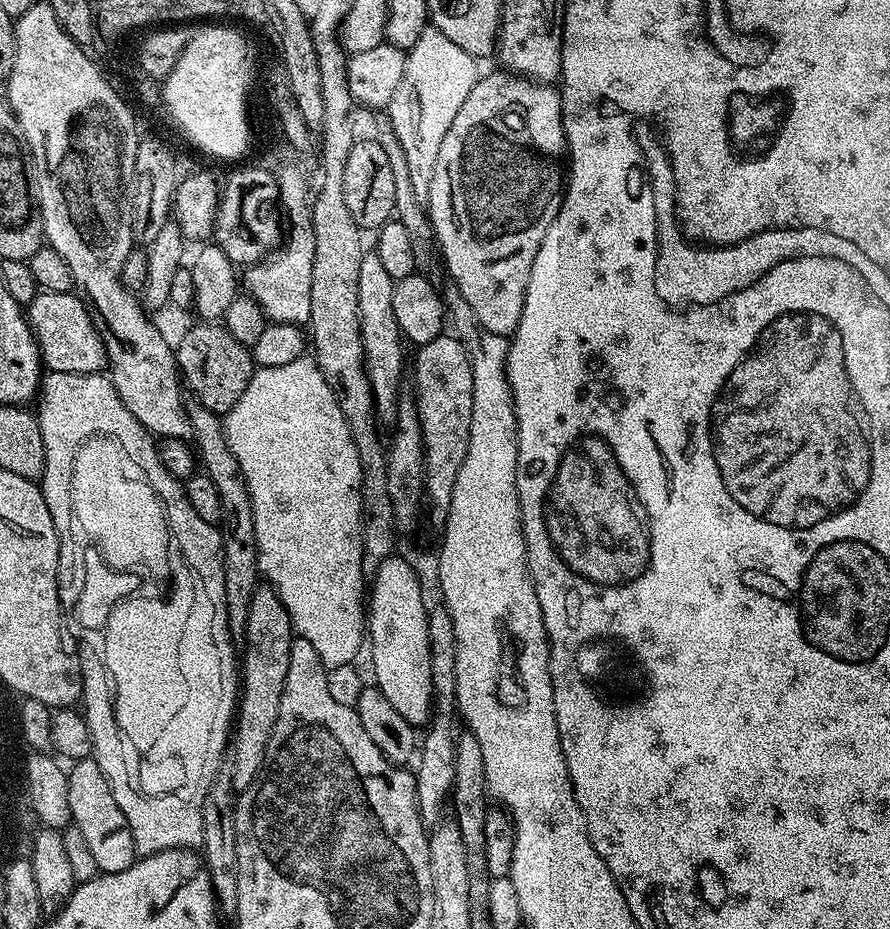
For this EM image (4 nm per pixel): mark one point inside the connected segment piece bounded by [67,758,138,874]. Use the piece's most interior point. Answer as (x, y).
(94, 810)

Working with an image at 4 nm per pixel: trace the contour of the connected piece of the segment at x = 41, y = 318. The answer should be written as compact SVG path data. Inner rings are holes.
M37 291L36 297L26 306L28 325L40 347L40 358L48 372L69 372L70 374L103 373L108 355L100 337L91 311L75 291Z

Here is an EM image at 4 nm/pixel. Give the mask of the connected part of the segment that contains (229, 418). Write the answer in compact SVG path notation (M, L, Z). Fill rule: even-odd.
M302 355L294 362L286 362L286 366L256 368L242 398L238 398L235 406L223 417L222 427L234 458L238 458L238 466L242 470L250 494L250 502L254 506L254 534L258 538L258 566L261 577L280 595L292 619L293 629L299 636L306 638L310 646L314 646L314 651L323 662L325 669L353 663L357 659L355 656L359 654L360 647L365 647L366 644L366 574L362 570L364 551L362 550L362 494L360 493L362 466L358 458L358 450L354 446L354 438L350 434L350 426L346 426L346 418L342 418L342 410L330 386L326 386L326 378L322 378L322 370L315 359Z

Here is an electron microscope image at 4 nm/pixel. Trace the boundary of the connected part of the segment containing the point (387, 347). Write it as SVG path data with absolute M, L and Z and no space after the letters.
M365 251L362 266L358 266L358 326L362 330L362 350L364 351L364 365L370 378L372 397L376 407L377 417L381 421L395 421L396 411L400 409L402 393L400 393L400 379L404 376L404 348L405 341L400 335L400 327L394 318L394 286L396 281L382 267L382 261L376 257L375 251Z

